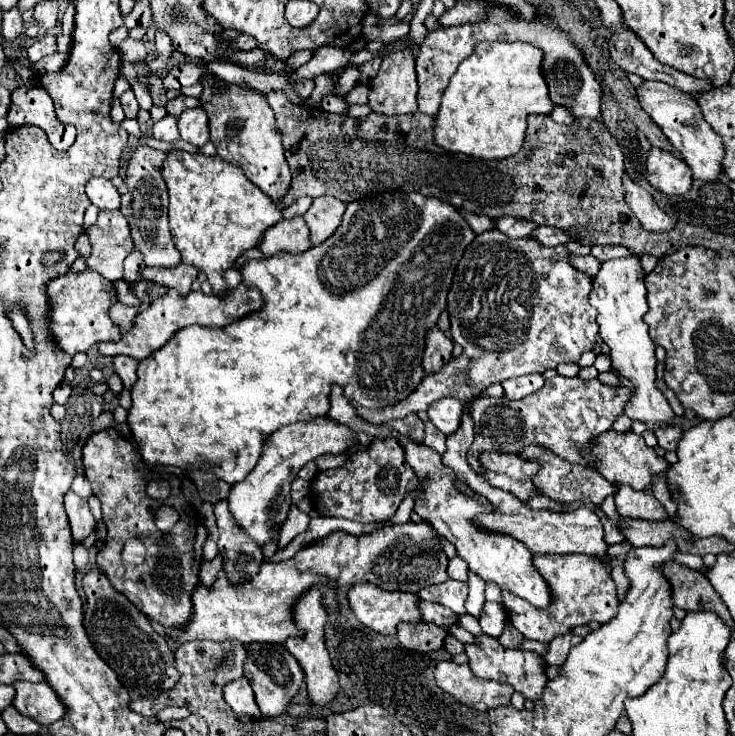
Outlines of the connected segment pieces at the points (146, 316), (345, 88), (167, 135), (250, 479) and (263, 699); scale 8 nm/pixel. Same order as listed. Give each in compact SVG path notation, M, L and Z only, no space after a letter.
M239 284L235 290L227 292L225 296L215 296L215 294L203 294L199 292L189 292L187 296L179 296L179 292L169 290L167 296L155 300L155 304L147 306L145 310L141 310L137 314L137 322L135 328L131 332L125 332L121 336L121 340L117 342L103 342L99 344L99 350L103 356L117 356L117 354L127 354L131 358L143 360L147 358L151 352L163 348L167 344L167 340L181 328L189 326L189 324L201 324L201 326L217 326L223 328L235 320L241 320L243 316L257 312L259 308L263 308L263 298L261 292L257 288Z
M345 66L345 68L341 68L341 78L339 80L341 80L341 86L335 88L333 94L339 96L339 98L345 98L353 90L353 86L359 84L361 74L359 74L359 70L355 66Z
M167 114L163 120L153 124L153 136L165 142L175 142L179 140L179 130L177 130L177 118Z
M321 416L319 420L279 428L263 444L263 452L259 456L257 466L247 474L243 482L231 486L229 512L233 520L241 530L249 534L249 538L253 538L259 546L263 546L273 532L281 530L283 522L287 520L291 506L289 468L291 474L297 476L297 472L305 466L305 452L311 456L311 460L315 460L321 454L341 454L343 450L355 446L355 442L367 446L371 440L373 440L371 436L357 436L351 428L343 424L333 424L333 420L325 420L325 416Z
M259 642L249 644L247 646L247 658L243 662L243 674L249 678L251 688L255 692L257 706L265 718L283 714L287 704L297 694L297 690L303 682L303 670L301 670L299 662L281 644L259 644Z

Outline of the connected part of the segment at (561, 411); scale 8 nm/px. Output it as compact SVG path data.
M555 376L547 380L539 392L525 396L521 400L507 400L507 398L495 400L495 398L479 396L477 400L471 402L471 416L475 420L475 442L467 454L467 462L475 474L485 478L485 482L527 502L533 494L537 494L537 488L529 478L513 480L507 474L491 472L481 466L479 456L475 454L489 452L489 450L519 454L529 444L541 444L573 464L591 466L589 462L583 460L583 456L579 454L579 448L589 448L593 436L599 436L611 430L611 424L619 414L623 414L623 408L629 398L631 398L631 390L627 386L611 388L601 384L599 380L587 382L577 376L575 378Z

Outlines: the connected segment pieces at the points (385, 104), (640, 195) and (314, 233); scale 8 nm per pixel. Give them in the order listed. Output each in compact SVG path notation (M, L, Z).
M413 50L391 52L383 58L377 78L371 80L371 112L403 116L417 112L417 74Z
M623 174L623 188L625 188L625 202L635 212L643 228L653 232L667 232L667 228L675 226L677 220L669 218L661 208L657 208L653 196L625 174Z
M335 196L315 198L311 208L305 214L305 222L311 230L311 246L327 240L341 224L345 212L345 204Z

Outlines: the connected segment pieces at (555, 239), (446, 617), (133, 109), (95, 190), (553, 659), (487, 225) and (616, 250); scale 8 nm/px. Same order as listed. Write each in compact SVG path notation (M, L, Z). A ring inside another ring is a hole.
M547 226L535 228L529 238L537 240L543 246L559 246L559 244L565 244L571 240L565 232L559 232L559 228L547 228Z
M421 602L421 614L423 614L423 622L433 622L445 630L449 630L451 626L455 626L459 622L459 616L455 612L447 610L435 602Z
M125 90L123 96L119 98L121 100L121 106L123 106L123 112L125 112L125 118L135 118L137 112L139 112L139 106L137 106L137 100L135 100L135 94L133 90Z
M91 178L85 184L85 192L87 192L91 204L95 204L97 208L105 208L105 210L117 210L119 208L119 192L111 184L111 180Z
M559 634L559 636L555 636L551 642L549 642L549 646L547 646L547 652L545 652L545 662L551 666L551 664L555 664L555 666L561 666L563 662L565 662L565 658L567 658L567 654L569 654L569 650L571 650L571 646L573 644L579 644L583 638L581 636L575 636L575 634Z
M459 208L458 210L476 234L493 229L493 219L467 212L464 209Z
M591 246L591 256L595 256L599 262L607 262L619 256L627 256L627 248L623 246Z

